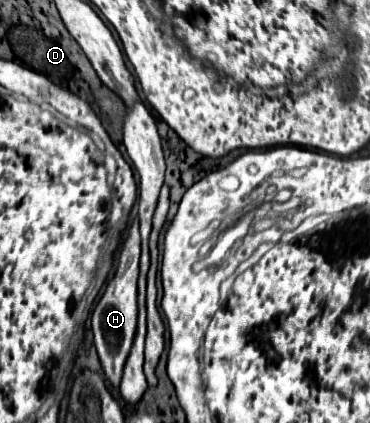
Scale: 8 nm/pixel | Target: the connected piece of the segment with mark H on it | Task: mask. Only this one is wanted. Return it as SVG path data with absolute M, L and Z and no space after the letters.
M132 220L128 226L128 236L120 248L118 264L114 276L108 280L106 290L102 298L98 300L94 312L92 312L92 332L94 332L94 344L104 368L104 374L112 386L120 384L122 378L122 366L128 358L128 352L132 348L134 332L136 332L136 280L138 280L138 260L140 260L140 234L138 234L138 220Z

